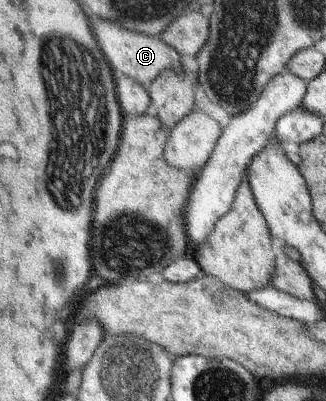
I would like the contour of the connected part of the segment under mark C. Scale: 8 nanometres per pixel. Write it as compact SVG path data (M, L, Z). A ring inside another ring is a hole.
M96 16L96 34L100 36L100 44L114 70L140 81L147 88L162 71L174 69L179 72L182 69L179 52L172 45L165 43L159 35L152 36L132 29L128 30L118 22L98 16Z

